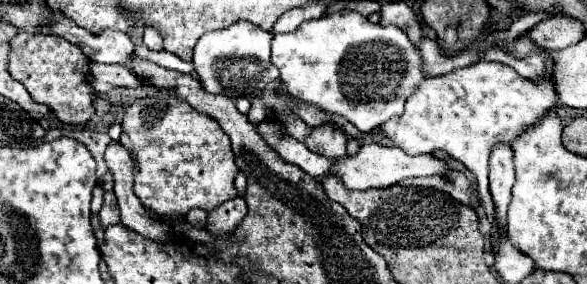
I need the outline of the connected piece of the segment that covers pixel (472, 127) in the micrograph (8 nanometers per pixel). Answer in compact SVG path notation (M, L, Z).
M478 61L452 73L424 79L424 85L406 101L406 111L380 125L382 133L406 153L420 155L444 149L478 179L480 197L492 221L492 197L488 191L488 159L492 147L512 141L558 107L550 81L534 83L520 77L512 67L496 61Z

